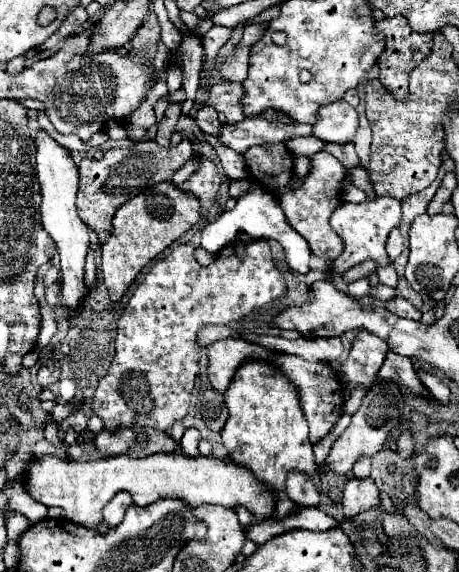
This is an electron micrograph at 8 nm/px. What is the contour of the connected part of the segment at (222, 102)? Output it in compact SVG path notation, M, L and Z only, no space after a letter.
M221 81L221 83L211 87L205 103L213 105L219 113L225 113L229 123L237 123L237 121L245 119L245 113L241 107L241 95L243 93L245 93L245 89L241 87L241 83Z

